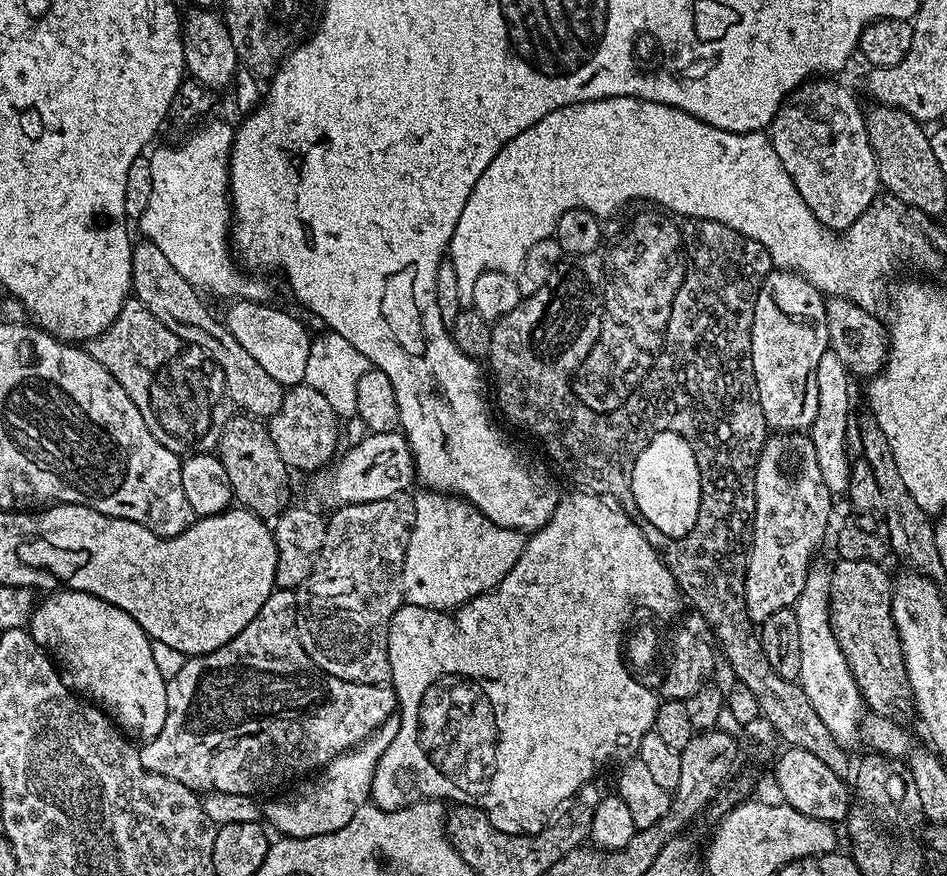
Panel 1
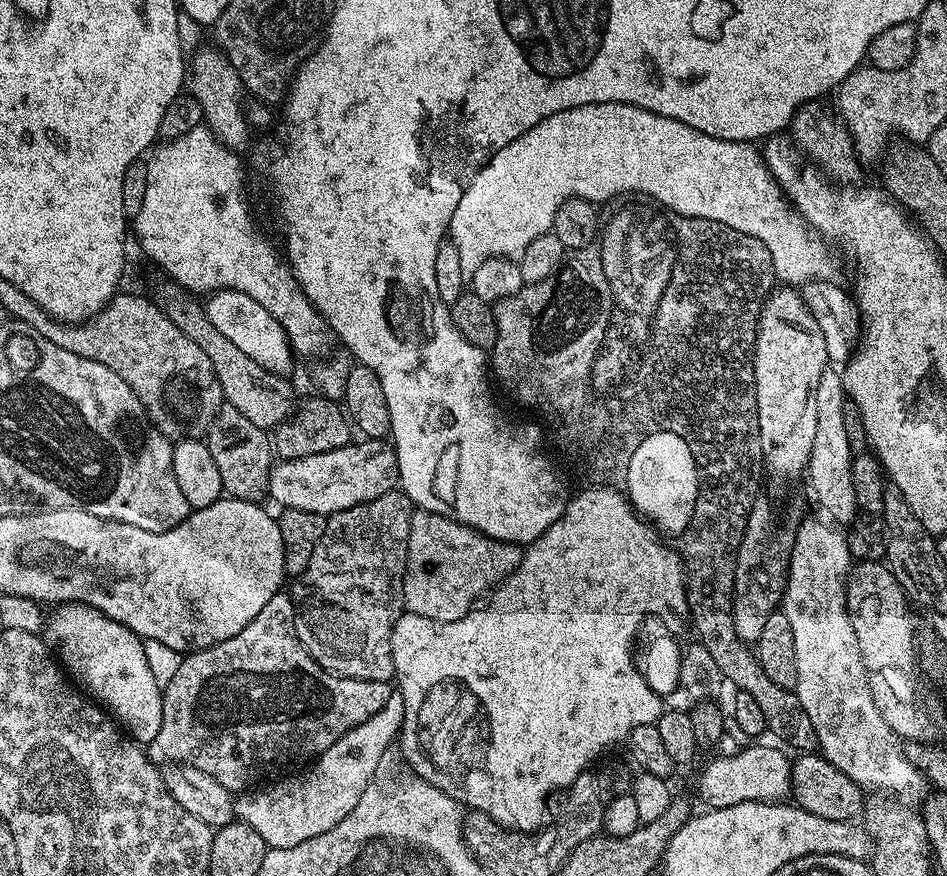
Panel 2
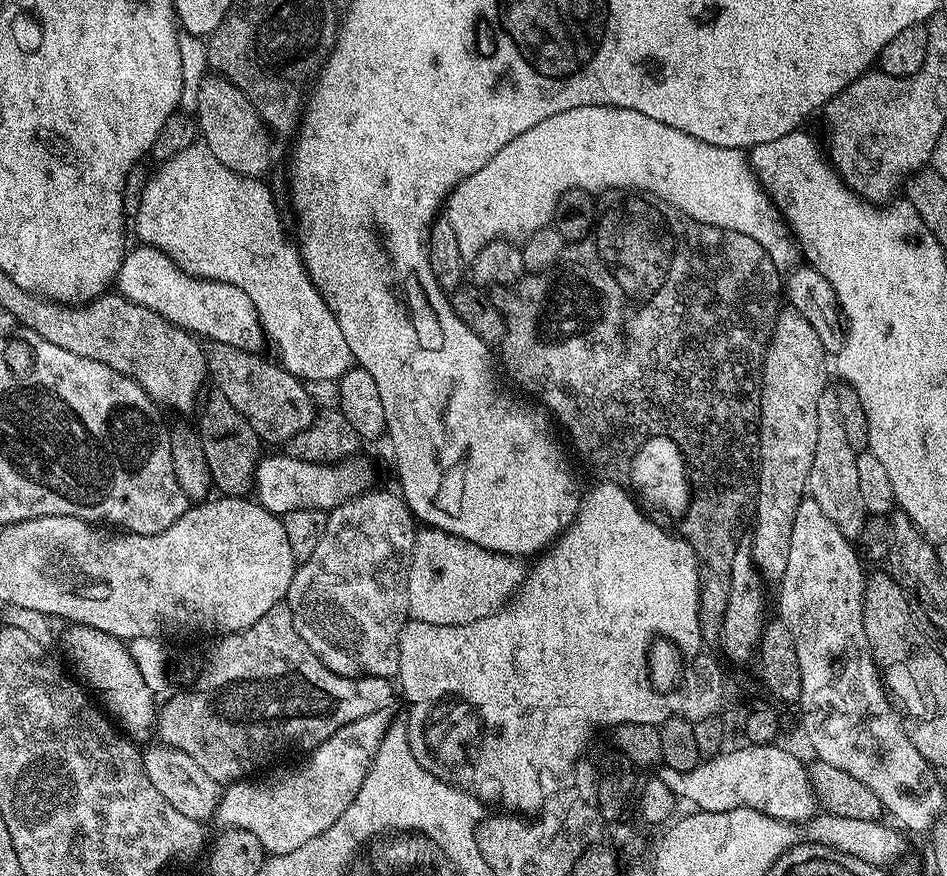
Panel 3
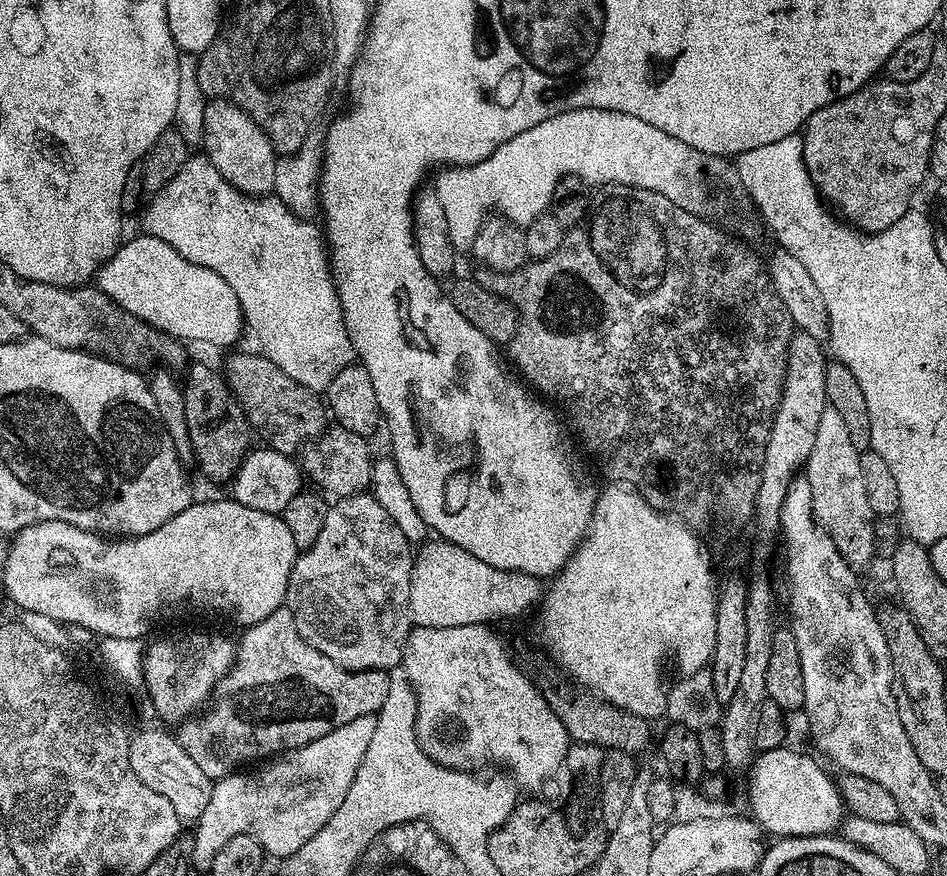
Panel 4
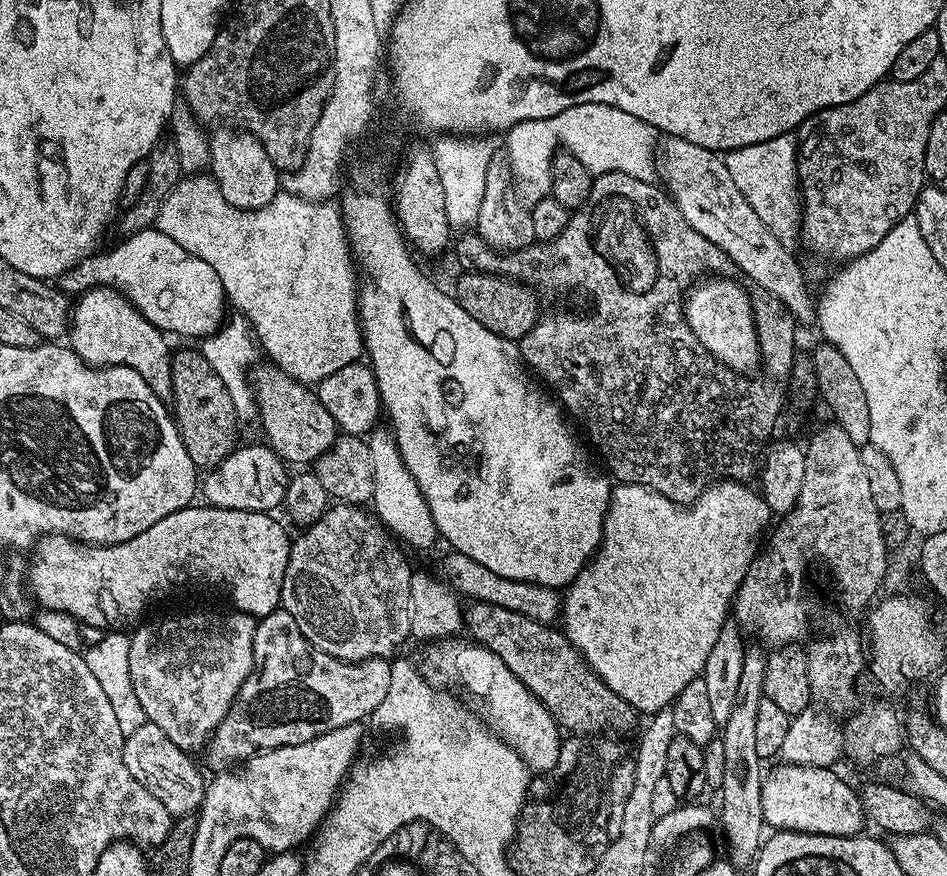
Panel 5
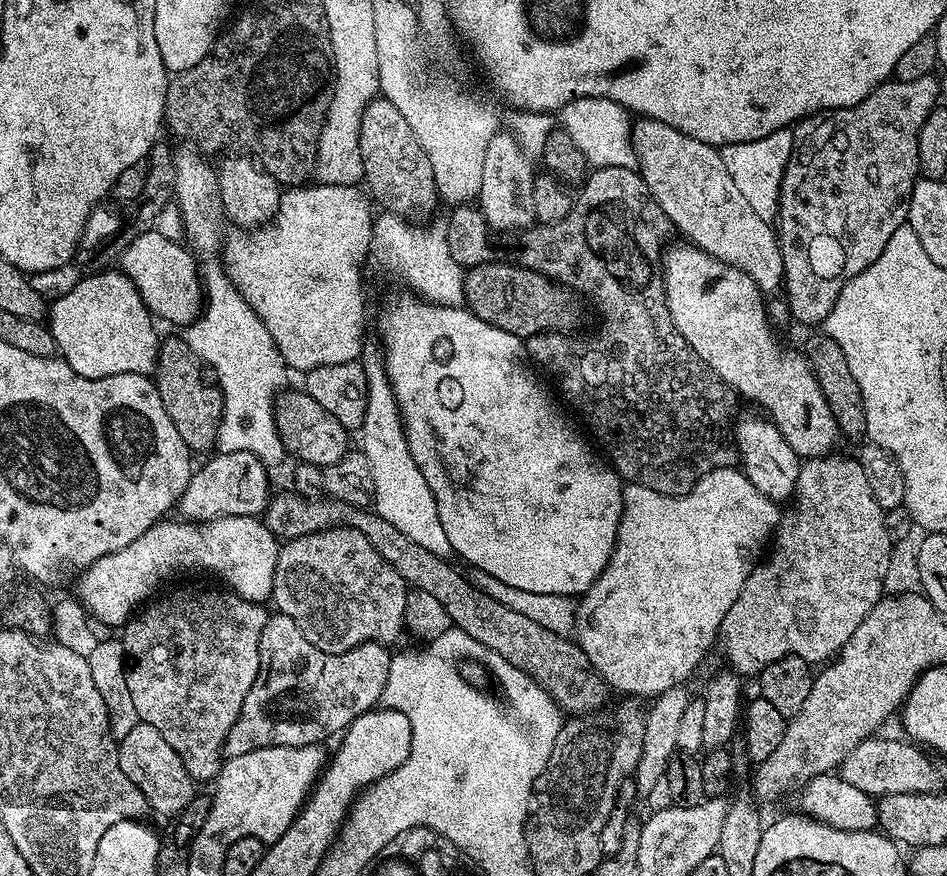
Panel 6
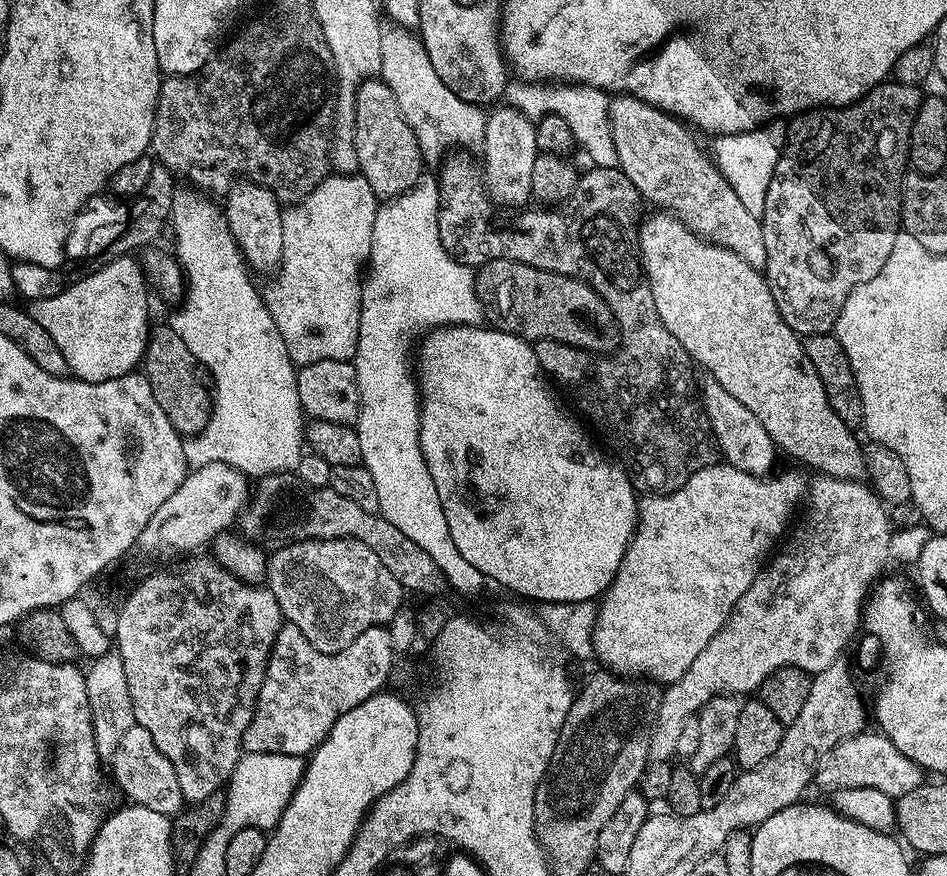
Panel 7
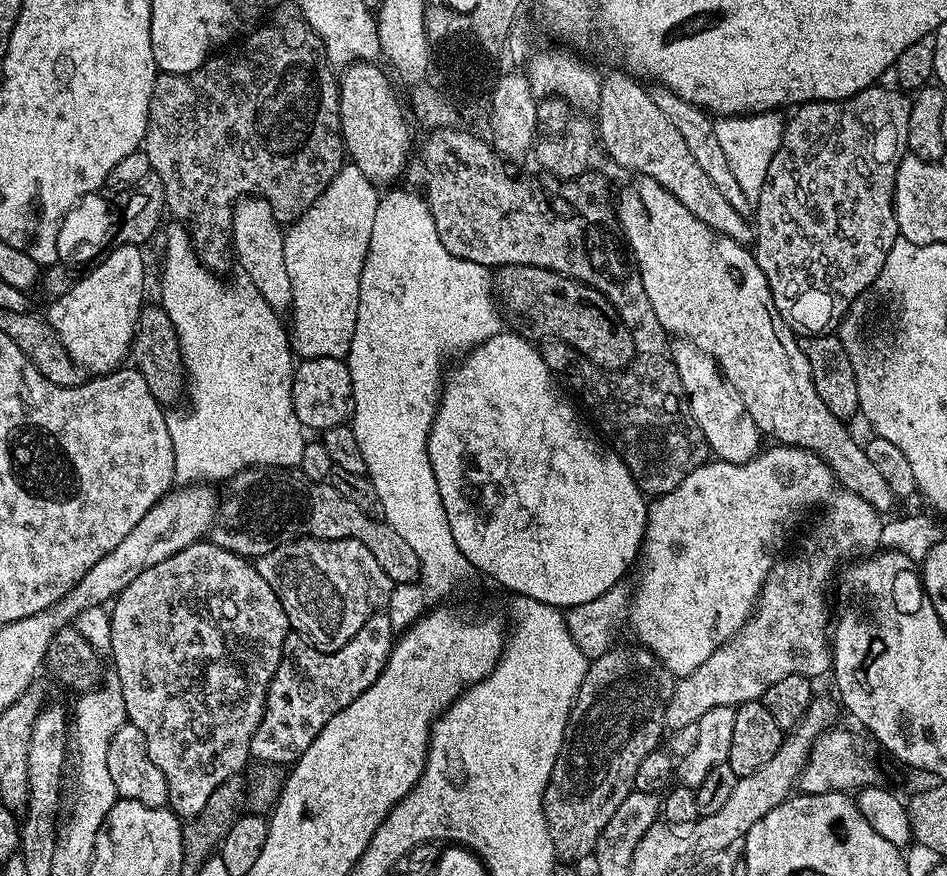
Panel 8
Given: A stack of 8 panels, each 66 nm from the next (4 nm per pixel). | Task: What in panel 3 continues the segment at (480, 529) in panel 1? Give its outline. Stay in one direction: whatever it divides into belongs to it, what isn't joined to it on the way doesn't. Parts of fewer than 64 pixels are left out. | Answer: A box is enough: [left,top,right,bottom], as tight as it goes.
[408,527,525,626]

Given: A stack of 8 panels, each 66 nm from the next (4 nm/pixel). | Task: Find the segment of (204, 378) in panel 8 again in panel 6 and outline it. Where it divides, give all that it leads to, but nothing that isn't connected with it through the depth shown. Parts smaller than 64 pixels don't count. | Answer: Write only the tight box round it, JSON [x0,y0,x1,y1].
[174,143,290,466]

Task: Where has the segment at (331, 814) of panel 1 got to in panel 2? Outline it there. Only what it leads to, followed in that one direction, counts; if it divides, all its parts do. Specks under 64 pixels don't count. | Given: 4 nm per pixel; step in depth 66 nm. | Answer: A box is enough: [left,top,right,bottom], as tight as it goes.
[244,690,406,848]

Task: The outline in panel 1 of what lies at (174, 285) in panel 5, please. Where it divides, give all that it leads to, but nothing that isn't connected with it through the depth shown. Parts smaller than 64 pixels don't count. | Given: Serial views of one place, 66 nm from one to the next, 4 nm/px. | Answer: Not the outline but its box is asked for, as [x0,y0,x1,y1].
[222,300,312,386]

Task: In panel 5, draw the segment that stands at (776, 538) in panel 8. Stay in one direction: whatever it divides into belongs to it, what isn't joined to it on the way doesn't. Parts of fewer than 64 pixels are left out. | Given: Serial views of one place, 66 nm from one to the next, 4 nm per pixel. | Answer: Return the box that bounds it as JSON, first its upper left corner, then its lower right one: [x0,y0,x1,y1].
[562,480,774,713]

